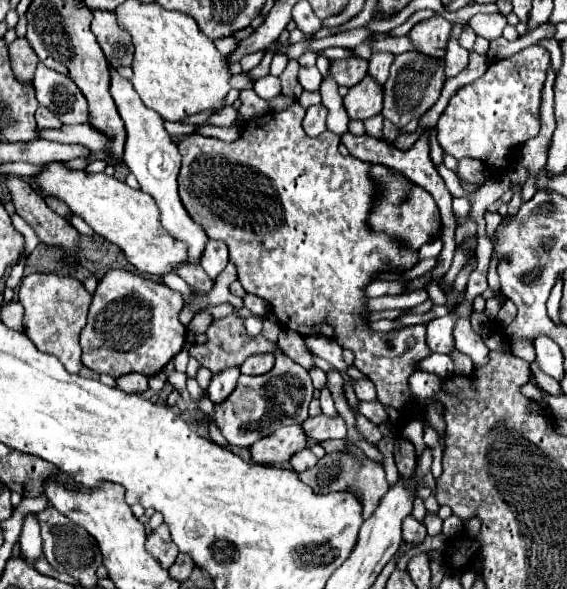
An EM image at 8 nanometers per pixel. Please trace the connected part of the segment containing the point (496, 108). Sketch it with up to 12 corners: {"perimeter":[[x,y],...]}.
{"perimeter":[[549,55],[491,61],[437,123],[455,159],[491,177],[541,129]]}

